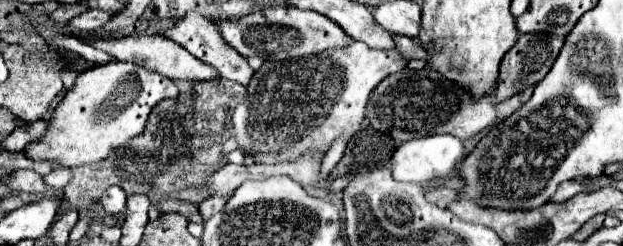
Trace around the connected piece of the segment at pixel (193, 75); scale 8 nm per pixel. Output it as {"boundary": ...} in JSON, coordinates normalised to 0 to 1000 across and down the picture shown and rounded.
{"boundary":[[[215,134],[215,142],[205,142],[205,150],[196,150],[196,159],[138,159],[132,150],[135,175],[154,191],[154,199],[164,199],[170,215],[177,215],[183,240],[189,248],[209,248],[215,264],[228,264],[231,280],[238,289],[247,289],[247,297],[257,297],[263,313],[273,313],[273,321],[295,321],[295,329],[337,329],[337,321],[353,321],[353,297],[324,256],[321,240],[315,240],[311,224],[305,224],[295,191],[289,191],[286,175],[260,150],[260,142],[234,142],[234,134]]]}

